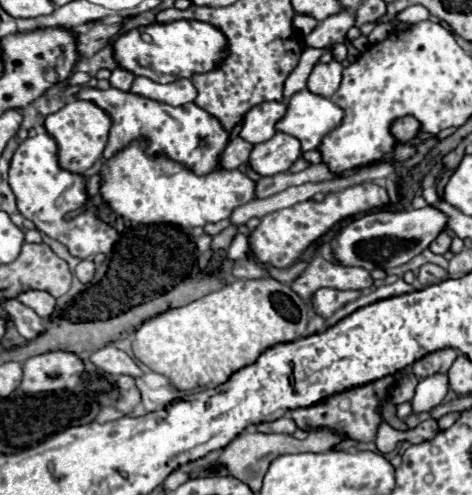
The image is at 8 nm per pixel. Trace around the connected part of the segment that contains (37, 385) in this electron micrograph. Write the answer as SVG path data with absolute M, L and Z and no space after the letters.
M48 352L28 358L22 364L24 376L20 390L24 392L54 392L74 388L80 382L84 364L80 356L70 352Z

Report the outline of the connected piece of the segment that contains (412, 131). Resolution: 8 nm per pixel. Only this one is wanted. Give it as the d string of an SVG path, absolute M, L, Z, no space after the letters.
M404 116L400 120L394 122L392 126L392 134L400 140L400 142L412 142L420 132L420 122L412 116Z

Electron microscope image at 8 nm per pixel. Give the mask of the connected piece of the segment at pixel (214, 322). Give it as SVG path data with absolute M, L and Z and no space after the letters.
M242 278L144 322L134 332L132 352L150 370L166 376L176 390L194 390L224 384L236 370L256 362L266 348L304 338L306 324L308 306L288 284L274 278Z

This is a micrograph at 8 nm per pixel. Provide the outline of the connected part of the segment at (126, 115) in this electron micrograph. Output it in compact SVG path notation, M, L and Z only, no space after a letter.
M82 86L76 92L78 100L94 102L98 108L102 108L110 120L110 138L104 148L104 158L112 156L120 144L128 144L128 140L136 140L136 136L148 136L152 144L148 144L148 152L168 152L172 160L180 160L182 164L192 164L196 172L212 172L212 168L218 166L222 150L228 144L228 132L212 120L202 108L196 104L184 104L180 108L172 108L168 104L156 104L156 100L144 100L142 96L132 96L130 92L122 92L118 88L98 90L92 86Z

